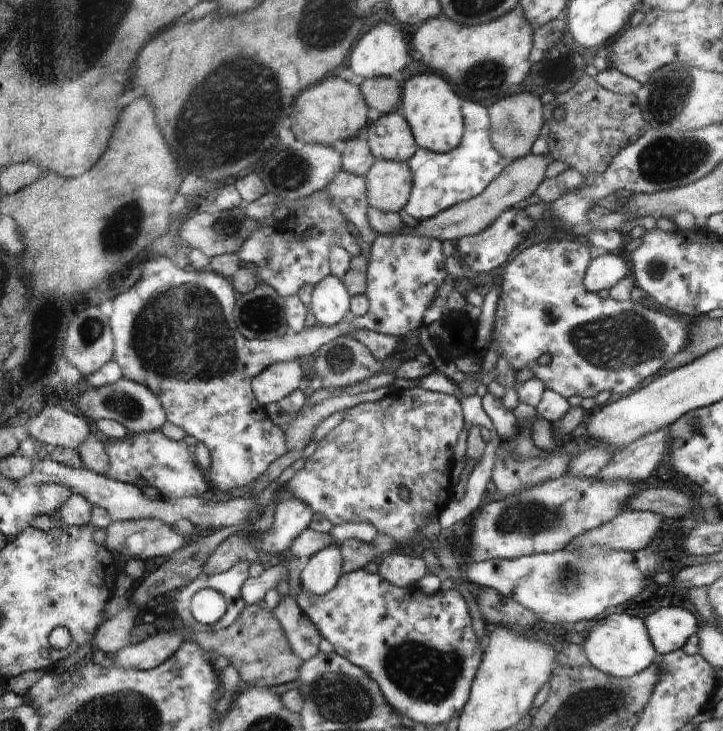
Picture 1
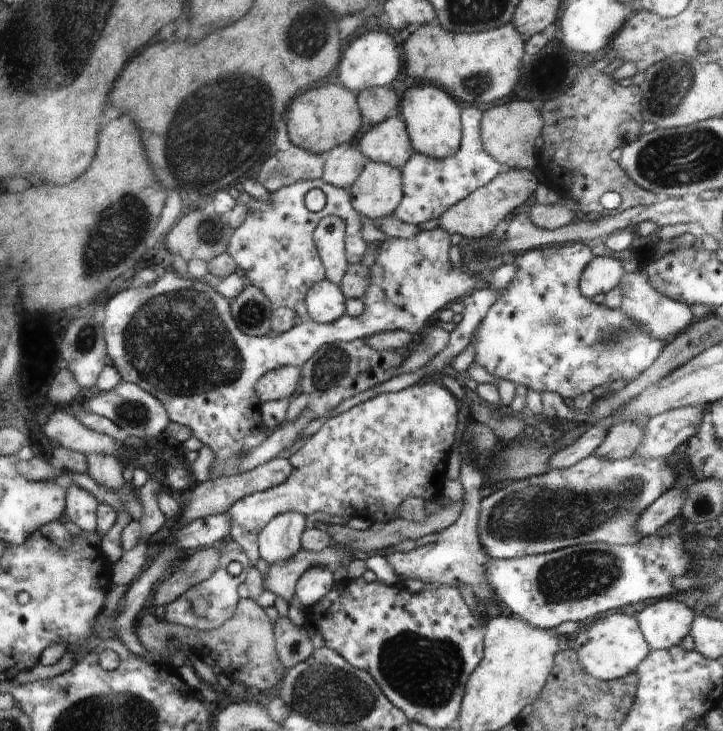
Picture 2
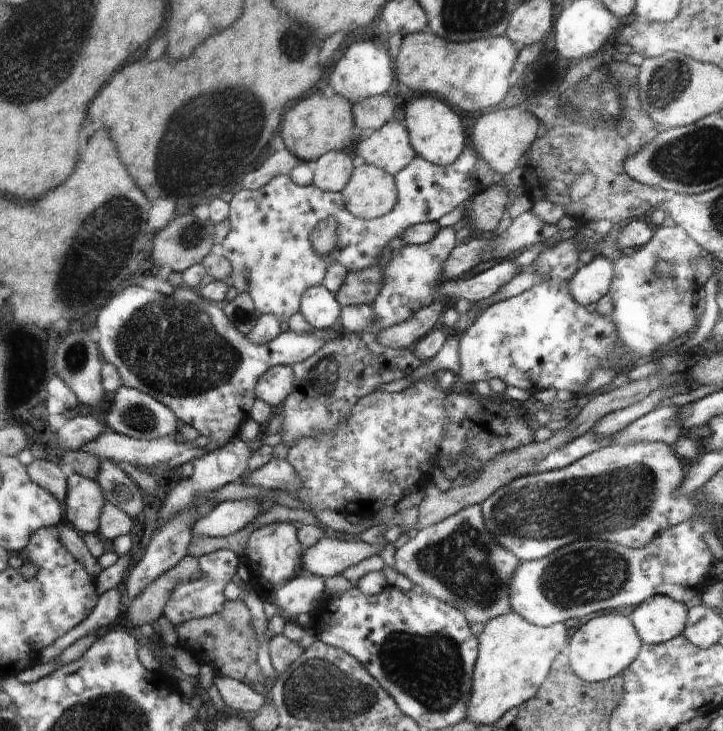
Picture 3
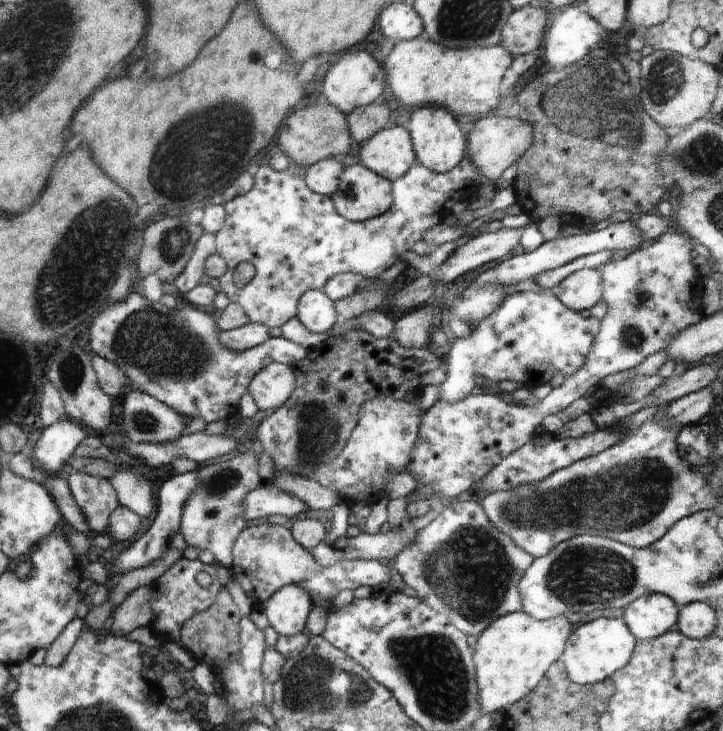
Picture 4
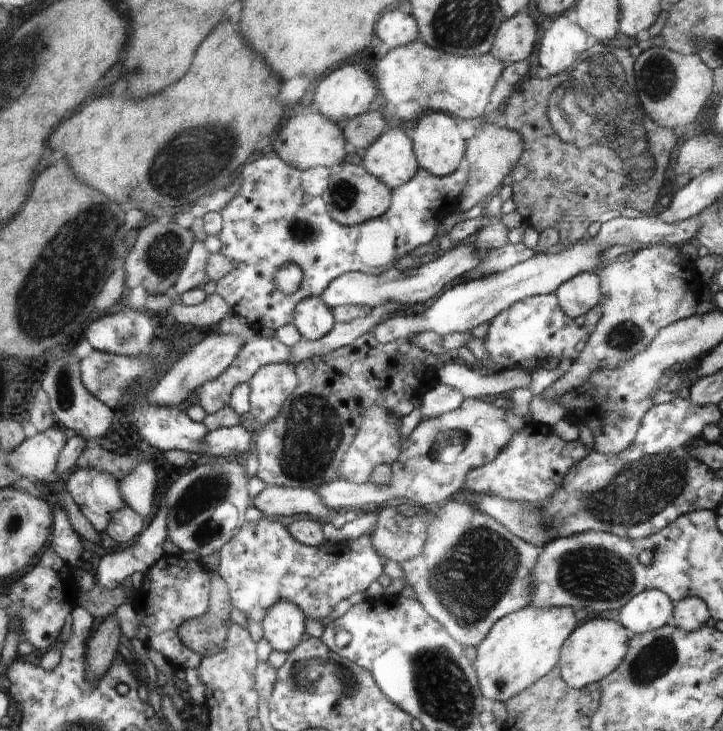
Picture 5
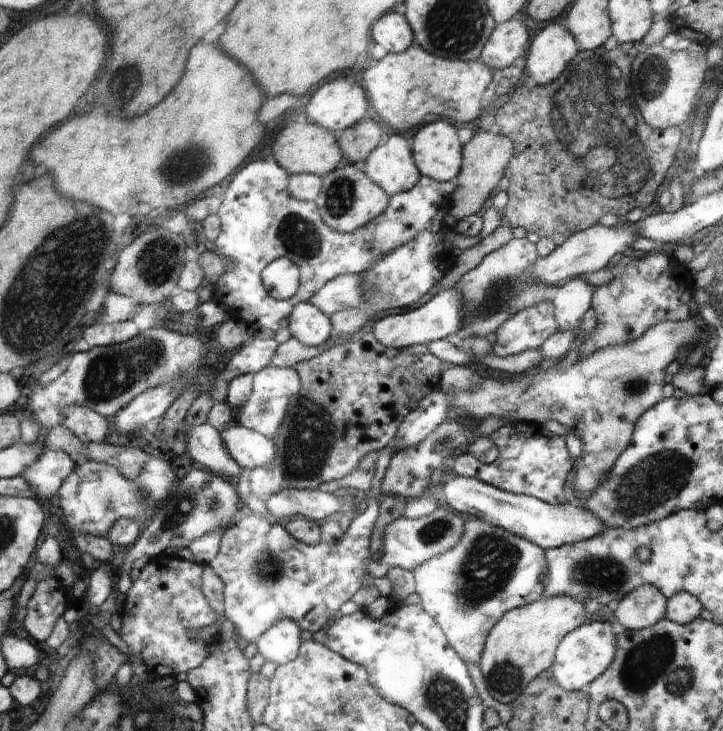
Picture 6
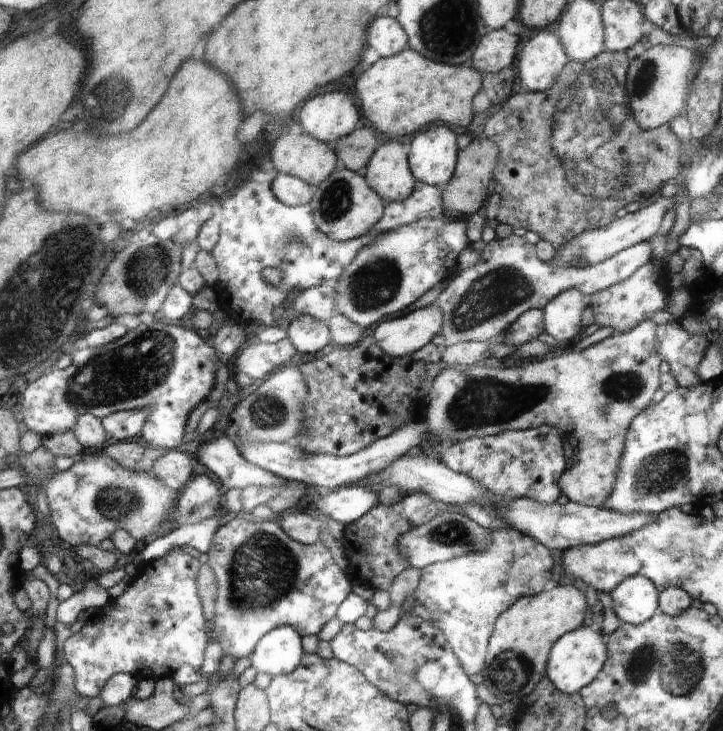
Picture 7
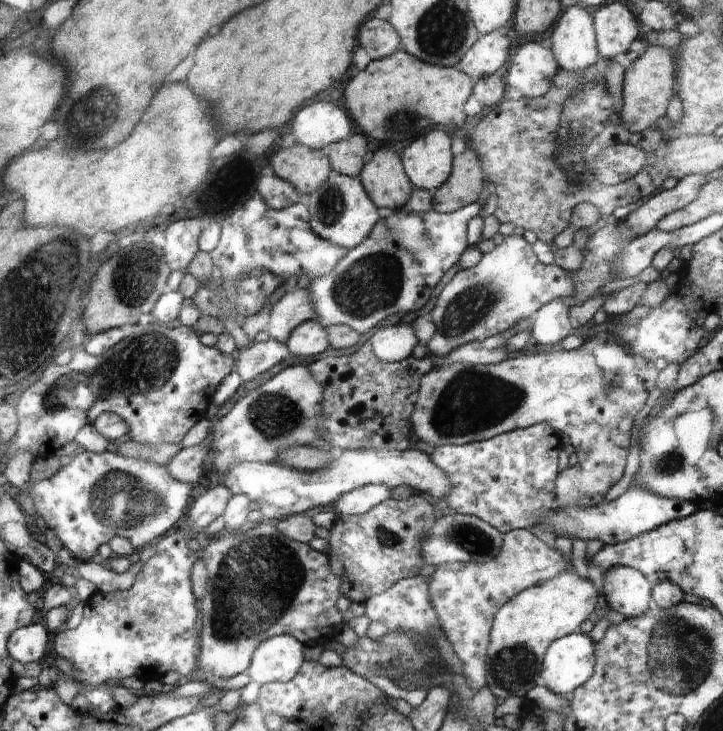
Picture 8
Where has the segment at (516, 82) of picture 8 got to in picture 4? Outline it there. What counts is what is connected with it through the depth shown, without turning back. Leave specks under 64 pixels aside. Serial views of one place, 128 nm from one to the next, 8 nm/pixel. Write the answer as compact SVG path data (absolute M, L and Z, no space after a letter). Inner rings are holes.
M586 2L572 4L554 13L554 20L546 32L546 60L554 68L562 68L582 60L608 34L588 12ZM550 36L550 40L548 40Z

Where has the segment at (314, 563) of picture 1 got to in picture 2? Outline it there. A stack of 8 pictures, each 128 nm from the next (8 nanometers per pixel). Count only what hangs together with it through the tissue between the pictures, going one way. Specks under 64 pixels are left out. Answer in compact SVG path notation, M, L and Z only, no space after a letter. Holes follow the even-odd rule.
M320 565L304 571L294 591L305 609L324 599L335 583L333 572Z

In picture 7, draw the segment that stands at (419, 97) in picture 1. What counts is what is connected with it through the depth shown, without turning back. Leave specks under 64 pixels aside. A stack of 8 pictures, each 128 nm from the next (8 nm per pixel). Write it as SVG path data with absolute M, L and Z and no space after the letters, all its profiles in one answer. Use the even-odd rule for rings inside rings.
M434 126L406 143L414 180L430 186L445 186L454 177L458 160L456 134L448 126Z

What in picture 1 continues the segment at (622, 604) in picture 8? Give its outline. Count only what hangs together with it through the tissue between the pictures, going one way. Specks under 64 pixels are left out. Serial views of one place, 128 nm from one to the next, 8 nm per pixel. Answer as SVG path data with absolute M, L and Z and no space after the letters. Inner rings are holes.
M672 607L660 608L644 619L651 640L660 654L678 651L686 644L686 640L698 630L698 620L694 615L681 607Z

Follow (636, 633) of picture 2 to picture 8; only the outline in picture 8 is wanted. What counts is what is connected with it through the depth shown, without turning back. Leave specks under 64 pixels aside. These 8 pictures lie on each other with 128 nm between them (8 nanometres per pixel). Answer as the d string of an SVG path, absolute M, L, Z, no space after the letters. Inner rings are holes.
M571 633L561 640L554 640L550 644L542 662L541 678L544 686L556 695L569 697L576 688L582 687L586 680L594 674L594 662L597 660L598 640L594 636L587 636L584 633Z

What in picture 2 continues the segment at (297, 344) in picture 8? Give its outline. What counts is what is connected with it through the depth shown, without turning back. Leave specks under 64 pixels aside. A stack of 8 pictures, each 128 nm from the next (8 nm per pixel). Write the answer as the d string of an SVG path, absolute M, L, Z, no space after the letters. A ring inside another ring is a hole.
M324 279L305 296L309 318L319 323L333 323L346 312L347 299L339 285Z

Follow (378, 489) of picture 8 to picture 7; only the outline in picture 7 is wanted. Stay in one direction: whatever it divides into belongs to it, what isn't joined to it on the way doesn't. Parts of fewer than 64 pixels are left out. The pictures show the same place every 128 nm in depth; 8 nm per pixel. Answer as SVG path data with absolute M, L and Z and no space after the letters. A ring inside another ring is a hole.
M349 485L320 493L314 500L314 506L326 514L327 519L335 520L348 526L362 518L379 502L378 490L362 486Z

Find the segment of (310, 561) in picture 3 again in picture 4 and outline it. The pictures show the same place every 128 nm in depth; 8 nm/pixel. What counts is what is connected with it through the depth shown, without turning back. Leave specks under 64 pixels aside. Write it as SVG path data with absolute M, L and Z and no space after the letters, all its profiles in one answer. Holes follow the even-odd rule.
M396 498L396 500L389 500L388 502L388 521L383 527L383 531L378 532L378 534L369 535L366 533L360 533L355 535L342 536L336 538L335 540L325 538L322 544L318 544L314 550L311 552L314 557L318 558L318 562L322 566L334 566L342 560L371 560L375 559L380 561L381 558L390 560L394 559L395 556L402 550L406 548L408 544L416 542L416 536L418 536L418 531L410 522L410 518L405 512L406 498Z

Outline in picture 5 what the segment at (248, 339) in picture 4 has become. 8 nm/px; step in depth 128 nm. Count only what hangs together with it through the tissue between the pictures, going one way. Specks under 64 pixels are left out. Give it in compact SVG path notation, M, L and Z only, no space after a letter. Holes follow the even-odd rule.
M213 333L194 345L190 352L183 354L180 359L172 362L168 372L160 377L155 388L147 395L146 401L161 405L185 405L186 398L191 392L206 381L220 376L234 362L247 340L240 335Z

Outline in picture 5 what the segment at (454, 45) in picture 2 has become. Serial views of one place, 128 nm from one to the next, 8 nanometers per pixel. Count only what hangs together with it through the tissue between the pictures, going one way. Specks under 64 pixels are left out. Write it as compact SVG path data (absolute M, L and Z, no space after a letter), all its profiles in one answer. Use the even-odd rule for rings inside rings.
M414 42L390 50L374 68L378 84L382 84L382 96L394 104L396 112L404 120L420 118L426 110L440 110L458 116L460 120L476 118L484 114L490 102L492 88L500 78L504 64L492 54L482 56L450 56L424 42Z

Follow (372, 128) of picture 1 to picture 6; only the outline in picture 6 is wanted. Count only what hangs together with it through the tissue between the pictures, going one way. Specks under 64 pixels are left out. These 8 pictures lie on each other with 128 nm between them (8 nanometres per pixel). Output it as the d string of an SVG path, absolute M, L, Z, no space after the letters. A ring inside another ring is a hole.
M392 134L366 160L366 174L389 197L415 187L421 172L414 164L412 145L404 134Z

